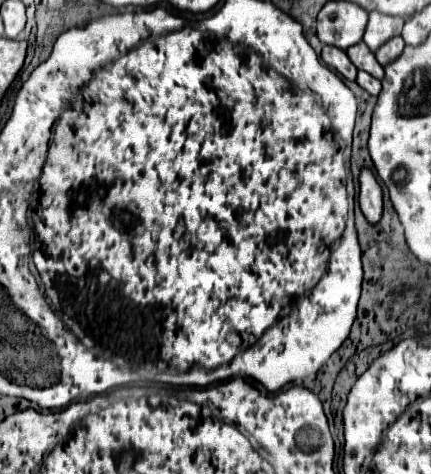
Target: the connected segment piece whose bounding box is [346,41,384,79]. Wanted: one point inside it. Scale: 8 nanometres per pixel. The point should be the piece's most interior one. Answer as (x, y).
(360, 55)

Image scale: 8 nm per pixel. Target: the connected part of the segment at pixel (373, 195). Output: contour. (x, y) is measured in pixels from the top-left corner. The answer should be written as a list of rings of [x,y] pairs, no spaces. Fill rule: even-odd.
[[[362,167],[358,181],[360,181],[360,193],[358,193],[360,209],[370,223],[378,223],[382,215],[382,187],[376,181],[372,169],[368,167]]]

